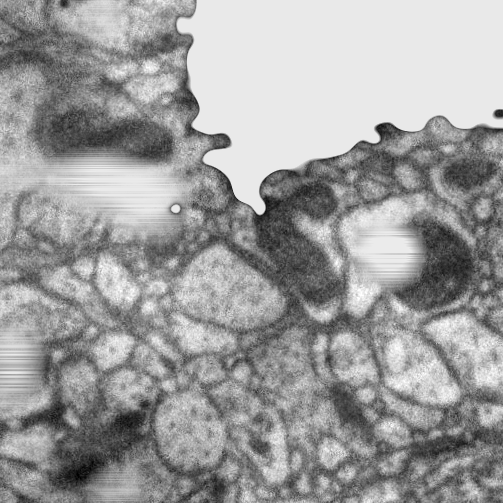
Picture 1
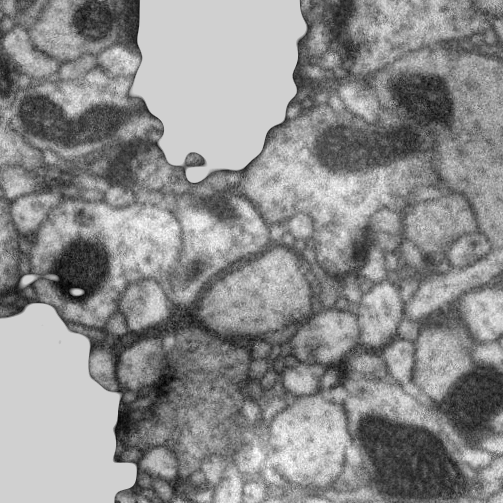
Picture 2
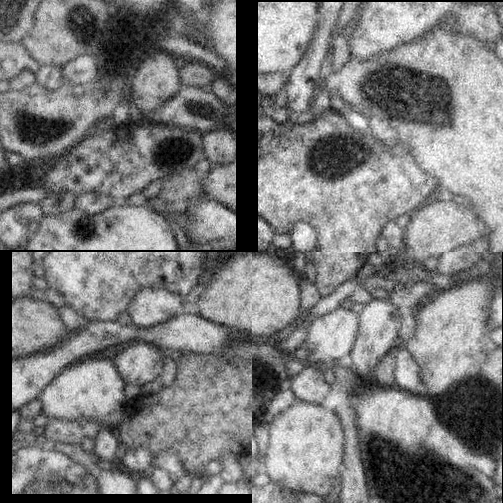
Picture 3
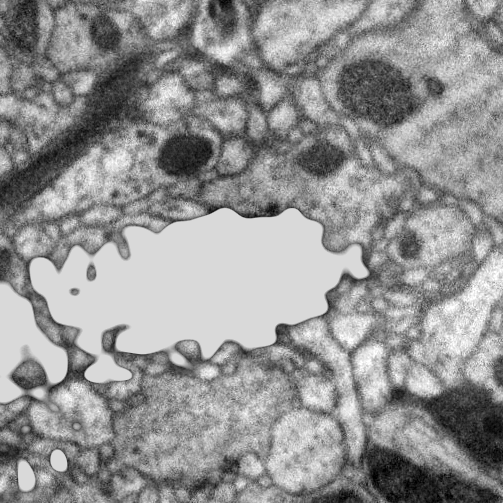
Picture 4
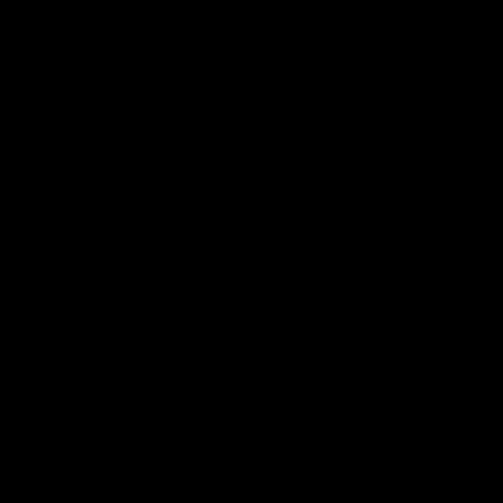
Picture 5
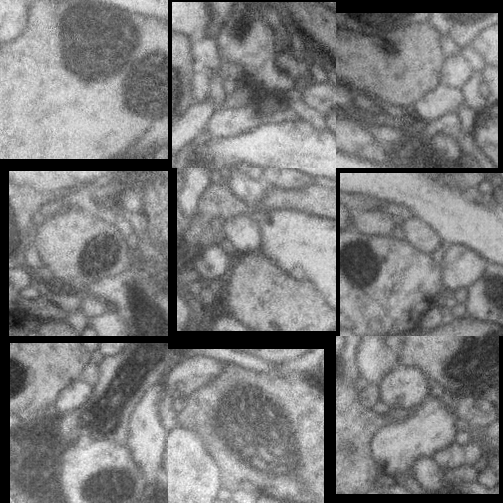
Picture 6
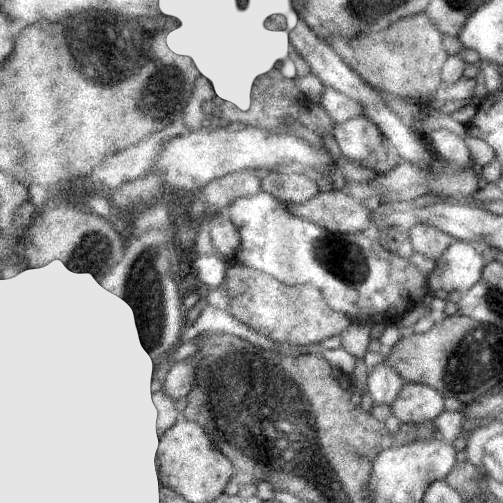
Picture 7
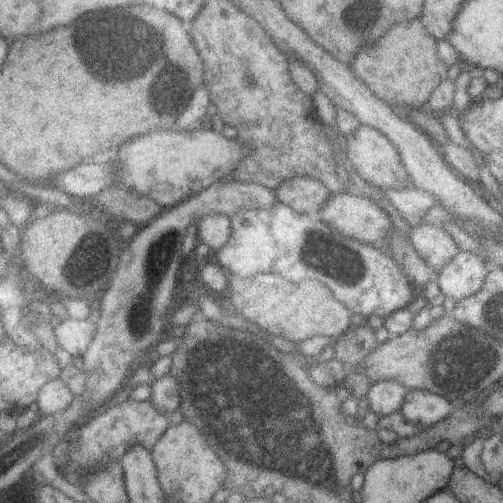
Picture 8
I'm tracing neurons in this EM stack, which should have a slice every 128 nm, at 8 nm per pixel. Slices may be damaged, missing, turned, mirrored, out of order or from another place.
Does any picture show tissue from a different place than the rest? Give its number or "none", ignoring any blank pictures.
none

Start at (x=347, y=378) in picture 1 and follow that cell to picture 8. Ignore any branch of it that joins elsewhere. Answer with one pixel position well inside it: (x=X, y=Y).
(x=422, y=408)

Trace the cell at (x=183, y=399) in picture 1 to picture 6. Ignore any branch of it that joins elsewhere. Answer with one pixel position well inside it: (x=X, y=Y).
(x=177, y=467)

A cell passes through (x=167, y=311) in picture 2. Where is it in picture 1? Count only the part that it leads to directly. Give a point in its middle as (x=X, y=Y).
(x=361, y=290)

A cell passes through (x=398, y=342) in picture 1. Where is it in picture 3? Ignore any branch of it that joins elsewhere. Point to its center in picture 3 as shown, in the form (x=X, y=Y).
(x=94, y=390)

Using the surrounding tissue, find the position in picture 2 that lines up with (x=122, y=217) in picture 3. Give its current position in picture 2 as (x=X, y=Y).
(x=138, y=219)

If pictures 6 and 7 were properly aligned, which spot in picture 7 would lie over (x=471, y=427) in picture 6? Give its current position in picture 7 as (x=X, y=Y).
(x=476, y=436)

